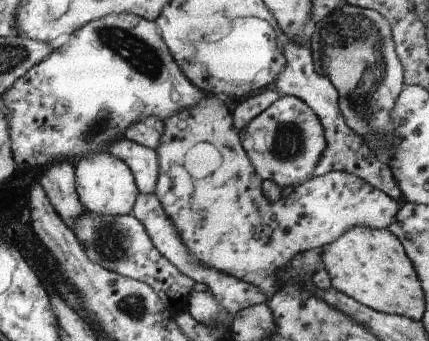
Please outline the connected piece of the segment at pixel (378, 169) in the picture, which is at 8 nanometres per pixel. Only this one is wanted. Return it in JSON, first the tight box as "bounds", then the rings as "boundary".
{"bounds":[274,38,403,202],"boundary":[[[288,38],[281,39],[284,47],[284,58],[287,60],[287,66],[280,73],[279,78],[275,80],[274,85],[281,95],[298,97],[304,101],[316,113],[326,137],[326,149],[320,159],[320,163],[314,167],[314,176],[322,176],[332,171],[346,171],[353,175],[359,176],[360,179],[366,180],[372,187],[379,191],[386,192],[392,199],[398,202],[403,201],[403,193],[400,192],[399,184],[392,176],[390,167],[370,151],[368,143],[356,135],[344,121],[338,104],[338,92],[327,77],[321,77],[314,70],[314,61],[312,51],[309,47],[302,47],[296,41],[290,41]]]}

